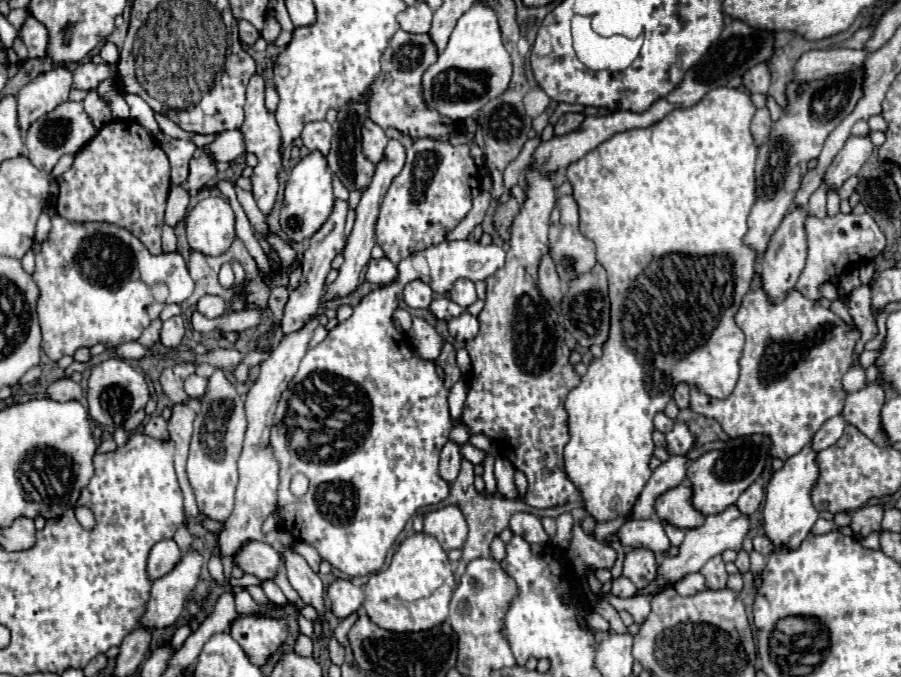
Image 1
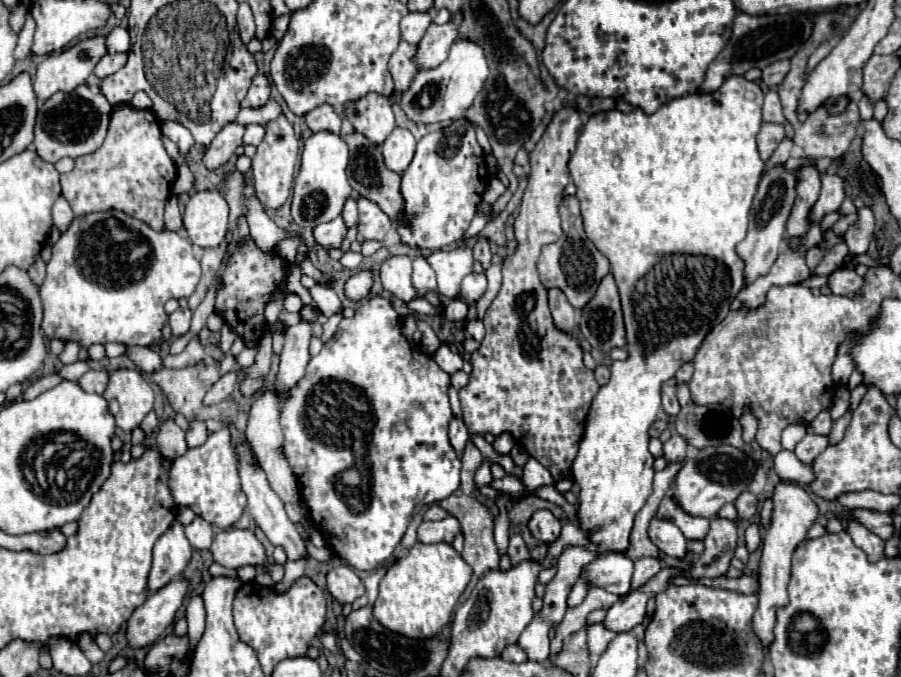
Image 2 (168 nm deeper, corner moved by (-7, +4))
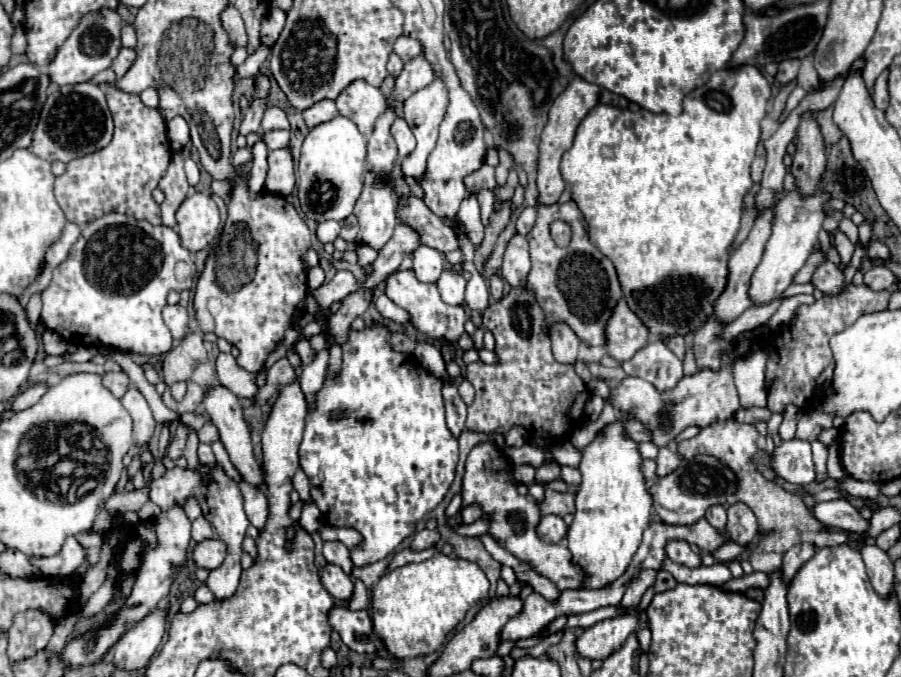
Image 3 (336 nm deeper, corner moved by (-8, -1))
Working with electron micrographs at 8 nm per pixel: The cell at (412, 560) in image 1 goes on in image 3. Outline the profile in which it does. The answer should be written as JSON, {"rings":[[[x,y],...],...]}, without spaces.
{"rings":[[[436,553],[432,559],[422,561],[422,563],[408,563],[400,569],[388,571],[382,575],[382,579],[372,587],[372,623],[376,635],[386,643],[388,651],[398,657],[398,659],[412,659],[418,655],[428,655],[438,651],[448,633],[464,619],[466,611],[480,599],[488,597],[488,579],[484,571],[464,559],[452,559],[448,555]]]}

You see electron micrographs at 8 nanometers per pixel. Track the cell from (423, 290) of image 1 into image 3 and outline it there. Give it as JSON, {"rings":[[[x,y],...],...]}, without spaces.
{"rings":[[[420,245],[414,251],[414,273],[422,283],[436,283],[444,269],[444,257],[426,245]]]}

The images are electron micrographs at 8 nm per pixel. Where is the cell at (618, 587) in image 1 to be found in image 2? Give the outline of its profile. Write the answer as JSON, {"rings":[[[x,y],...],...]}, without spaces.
{"rings":[[[603,554],[583,566],[581,578],[587,580],[589,588],[605,588],[613,594],[627,594],[631,590],[631,574],[633,574],[633,560],[625,554]]]}

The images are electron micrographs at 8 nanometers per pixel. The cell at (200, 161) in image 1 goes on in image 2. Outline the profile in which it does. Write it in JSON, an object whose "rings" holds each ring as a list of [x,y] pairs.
{"rings":[[[227,124],[211,142],[211,146],[205,150],[203,162],[207,168],[219,168],[223,166],[233,154],[235,148],[243,144],[243,134],[245,134],[245,126],[243,124]]]}

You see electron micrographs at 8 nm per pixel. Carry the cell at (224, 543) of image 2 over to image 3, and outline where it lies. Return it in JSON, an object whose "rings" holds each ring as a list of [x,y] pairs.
{"rings":[[[210,539],[210,541],[202,541],[196,545],[194,549],[194,561],[198,567],[204,567],[204,569],[218,569],[226,555],[228,555],[228,547],[224,541],[220,539]]]}

